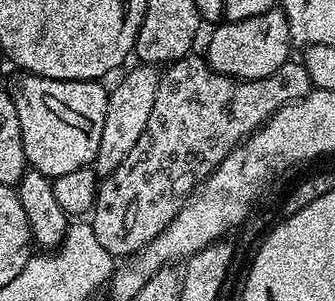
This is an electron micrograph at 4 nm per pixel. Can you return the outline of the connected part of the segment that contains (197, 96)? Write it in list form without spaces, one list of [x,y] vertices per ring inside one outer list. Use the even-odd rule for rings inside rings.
[[[196,56],[183,57],[163,70],[146,131],[122,159],[122,167],[99,182],[90,224],[98,243],[114,259],[131,258],[146,248],[235,145],[266,124],[282,106],[313,90],[306,67],[296,59],[282,63],[274,75],[239,81],[215,73],[203,56]]]

